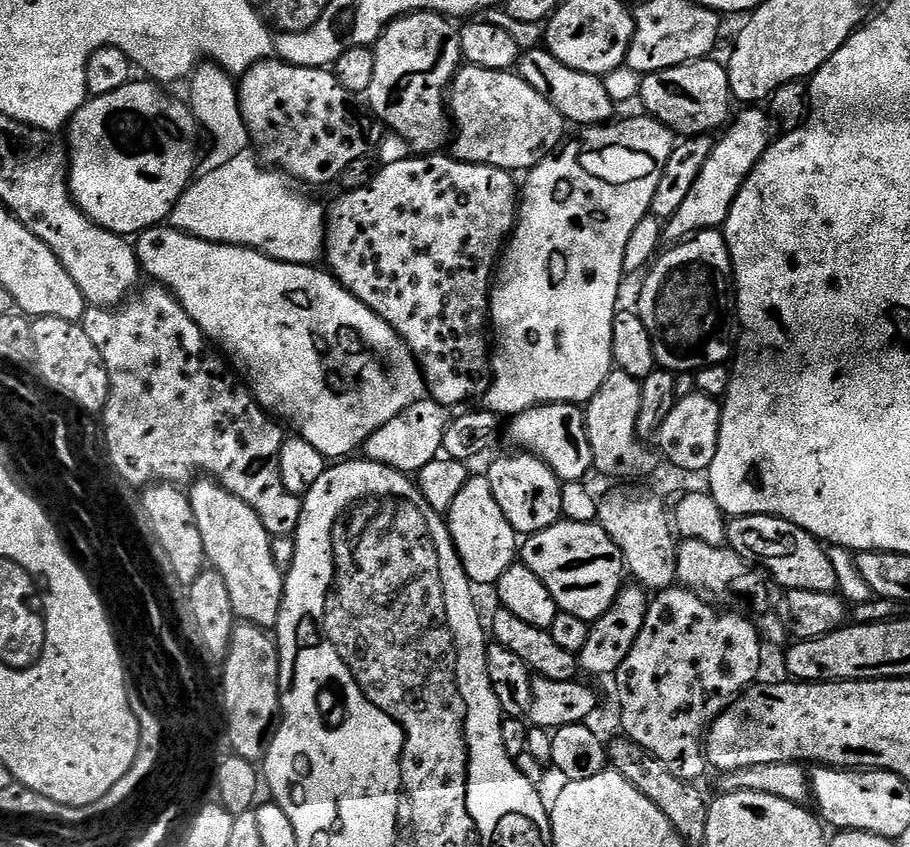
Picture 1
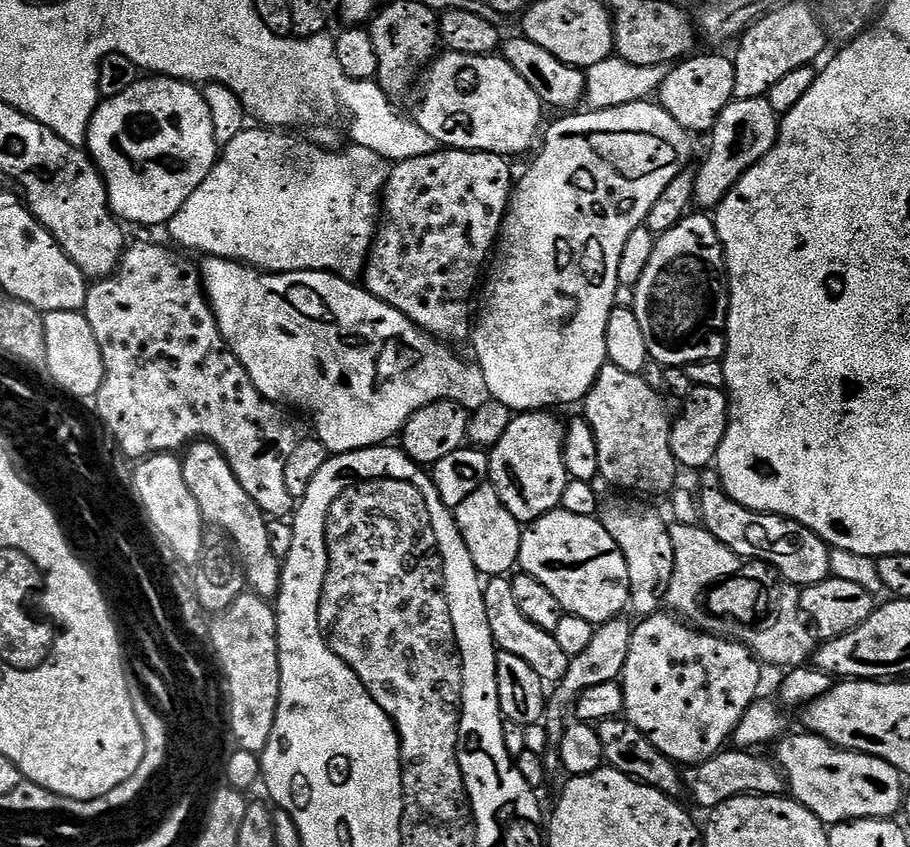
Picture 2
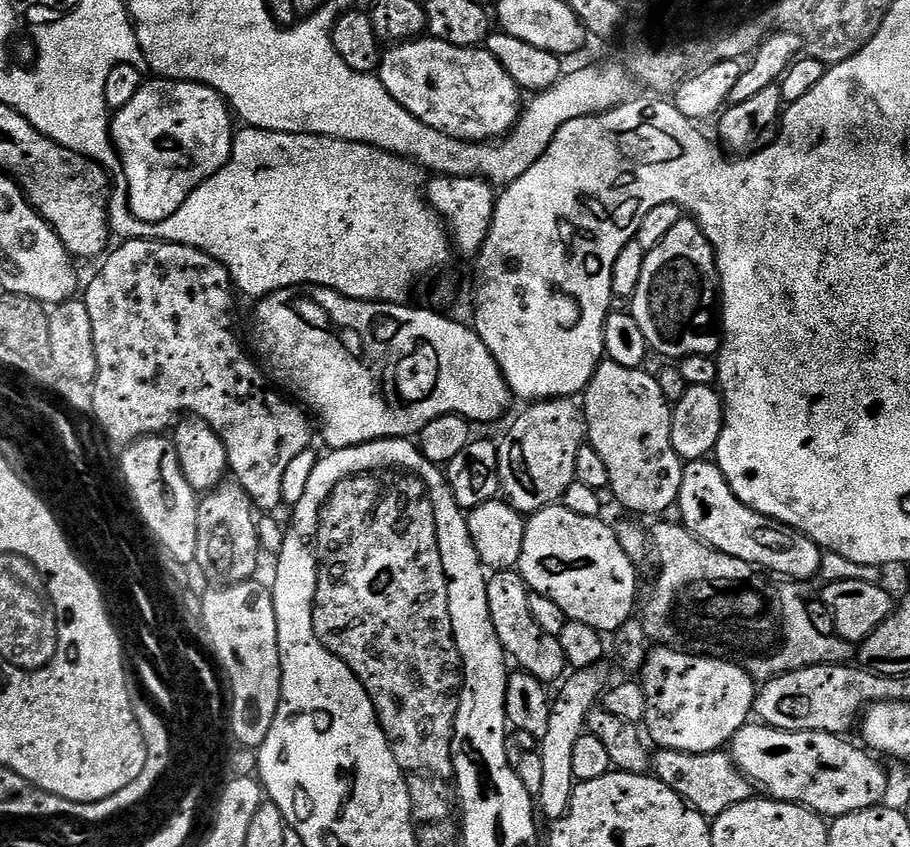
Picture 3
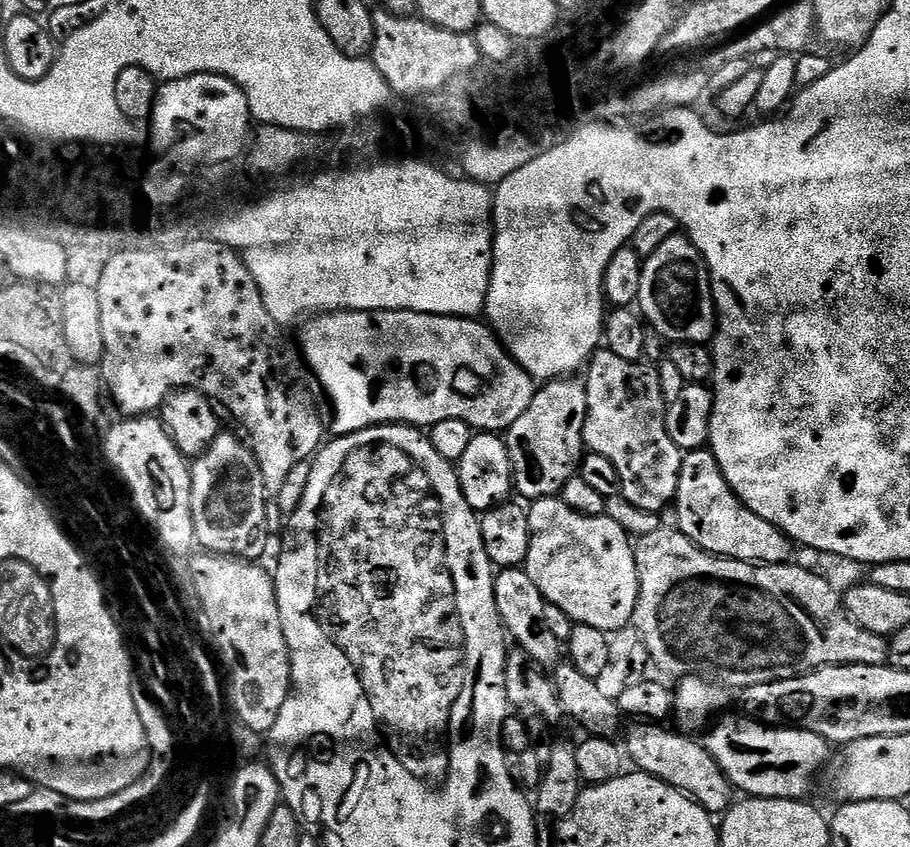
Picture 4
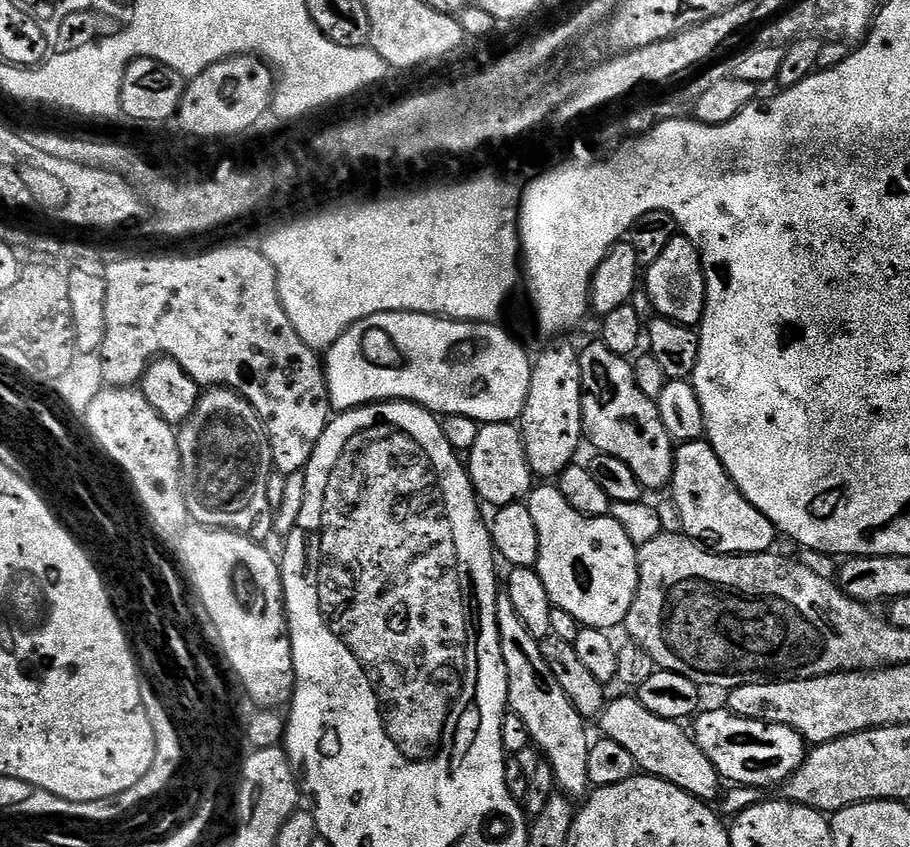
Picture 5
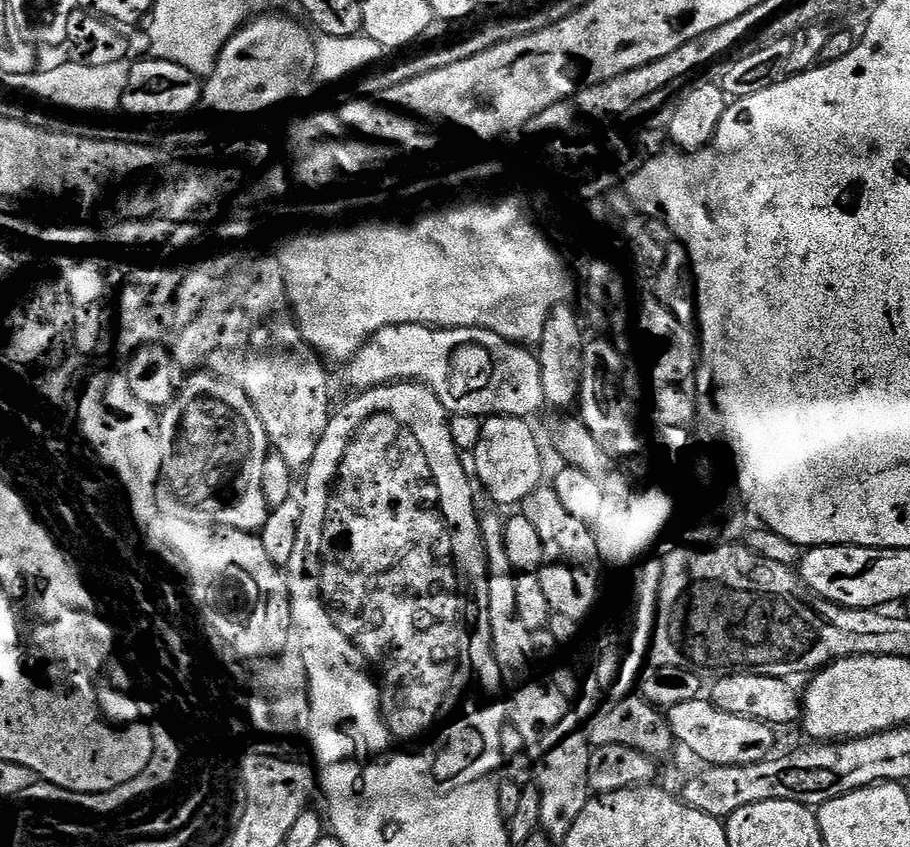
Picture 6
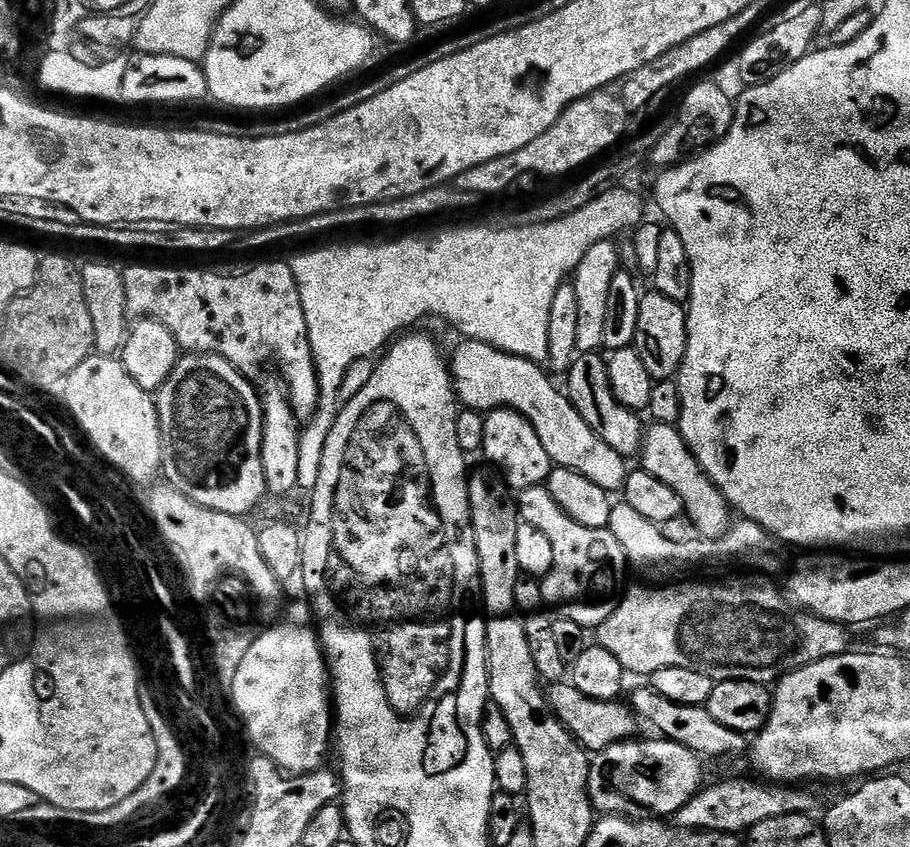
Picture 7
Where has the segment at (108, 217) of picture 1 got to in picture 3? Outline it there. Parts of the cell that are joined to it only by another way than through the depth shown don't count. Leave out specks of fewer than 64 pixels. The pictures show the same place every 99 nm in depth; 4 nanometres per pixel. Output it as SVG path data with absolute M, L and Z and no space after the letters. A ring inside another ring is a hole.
M192 80L149 81L110 120L112 143L128 183L128 204L145 226L170 218L203 180L226 166L234 135L234 113L215 89Z

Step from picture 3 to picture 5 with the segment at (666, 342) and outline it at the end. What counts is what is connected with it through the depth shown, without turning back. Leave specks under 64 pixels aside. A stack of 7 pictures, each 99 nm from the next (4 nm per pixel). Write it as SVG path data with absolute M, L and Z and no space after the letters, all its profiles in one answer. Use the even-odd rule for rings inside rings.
M683 234L672 237L671 242L658 254L653 264L647 265L648 300L652 303L653 313L664 316L675 324L684 324L687 328L695 329L704 317L704 263L700 261L700 251Z

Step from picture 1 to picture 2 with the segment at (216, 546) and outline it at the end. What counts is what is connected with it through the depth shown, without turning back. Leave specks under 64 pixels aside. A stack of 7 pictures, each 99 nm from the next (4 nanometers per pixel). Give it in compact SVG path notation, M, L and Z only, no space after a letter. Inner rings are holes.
M199 439L187 445L182 463L186 486L190 486L190 494L194 494L198 510L213 529L219 530L230 541L238 563L244 569L247 587L257 596L275 597L280 590L282 560L271 552L267 533L269 521L254 498L242 490L238 478L234 478L234 470L230 470L230 462L226 462L222 450L218 450L218 446L209 440Z

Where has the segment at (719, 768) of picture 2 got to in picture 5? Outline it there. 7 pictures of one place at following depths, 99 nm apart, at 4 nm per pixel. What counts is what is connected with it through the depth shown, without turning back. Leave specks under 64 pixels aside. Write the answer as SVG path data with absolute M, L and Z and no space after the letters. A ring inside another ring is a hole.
M625 694L609 699L598 717L598 723L604 731L601 733L607 739L618 742L618 746L622 746L622 750L626 750L626 754L634 758L641 773L662 778L686 790L686 794L705 802L715 801L721 795L721 774L714 766L714 762L710 762L710 758L702 754L695 739L689 733L687 736L677 721L658 718L658 714L650 714L650 710L646 710L635 695Z

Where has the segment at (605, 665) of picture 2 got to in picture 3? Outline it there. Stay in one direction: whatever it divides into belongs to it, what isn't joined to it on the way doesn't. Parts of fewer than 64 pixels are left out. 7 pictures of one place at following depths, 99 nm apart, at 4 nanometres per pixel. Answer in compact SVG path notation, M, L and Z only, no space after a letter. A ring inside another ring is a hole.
M596 670L573 671L563 681L565 684L560 697L551 701L550 726L546 726L546 734L538 742L538 751L542 758L542 790L538 797L538 812L543 819L545 816L548 822L561 820L568 813L570 798L578 783L573 765L574 745L580 736L585 735L588 713L601 695L598 673Z

